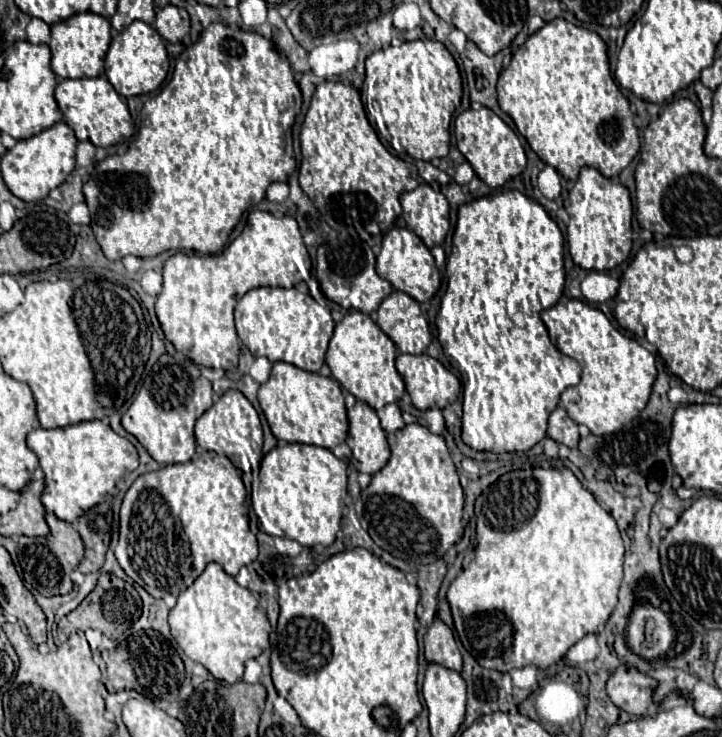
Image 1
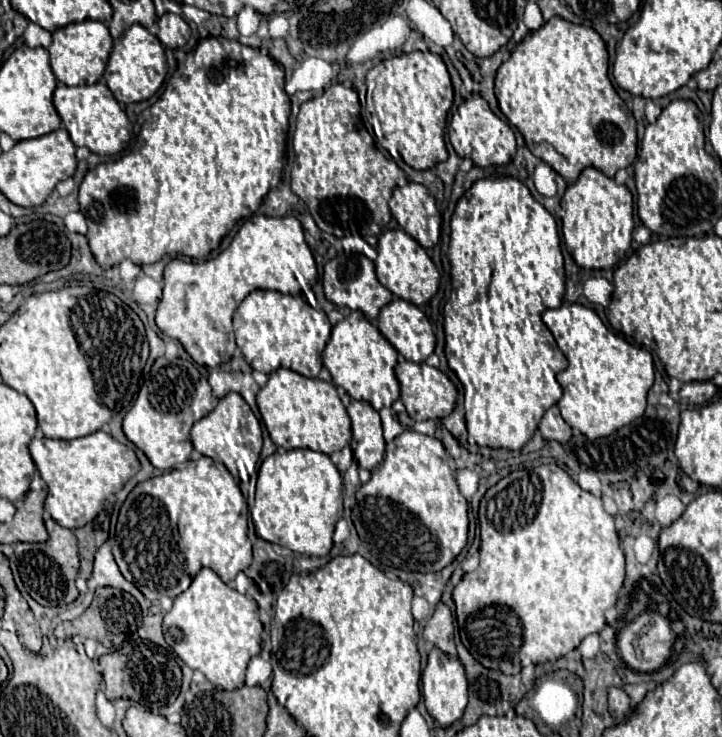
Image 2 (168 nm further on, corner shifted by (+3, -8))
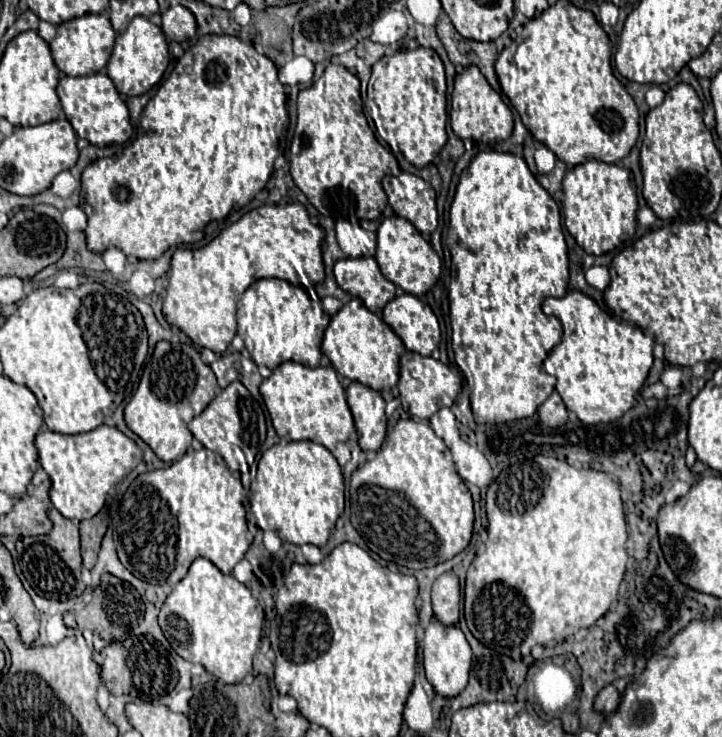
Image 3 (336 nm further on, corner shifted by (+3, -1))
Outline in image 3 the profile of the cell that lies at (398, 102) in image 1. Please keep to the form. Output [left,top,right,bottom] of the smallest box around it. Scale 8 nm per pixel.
[363,47,448,167]

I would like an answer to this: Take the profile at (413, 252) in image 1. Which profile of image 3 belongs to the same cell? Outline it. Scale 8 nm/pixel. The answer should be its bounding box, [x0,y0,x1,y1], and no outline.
[374,215,442,295]

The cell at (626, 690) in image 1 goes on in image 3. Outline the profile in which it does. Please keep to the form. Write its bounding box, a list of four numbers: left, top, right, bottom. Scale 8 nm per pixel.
[594,685,620,715]

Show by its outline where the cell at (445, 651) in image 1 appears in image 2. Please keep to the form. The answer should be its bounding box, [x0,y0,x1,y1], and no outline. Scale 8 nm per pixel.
[424,602,456,654]

